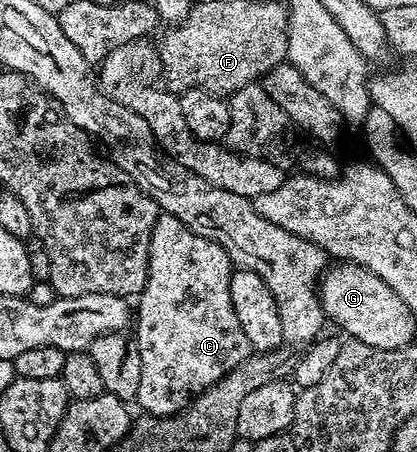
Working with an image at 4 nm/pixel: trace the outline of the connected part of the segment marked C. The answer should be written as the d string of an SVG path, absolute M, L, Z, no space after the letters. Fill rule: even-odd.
M161 214L158 218L155 219L155 225L153 226L153 234L151 235L151 241L149 242L149 262L148 262L148 280L145 282L144 290L137 297L138 303L141 302L143 305L140 306L139 312L137 308L137 315L133 320L133 333L135 332L135 336L133 335L133 347L135 347L139 351L139 357L141 358L141 386L139 387L139 395L137 397L137 404L140 404L142 411L147 413L150 416L171 416L175 412L179 412L181 409L187 407L188 404L191 403L192 400L195 399L196 396L200 396L200 394L209 386L213 386L218 380L220 380L225 373L229 370L233 370L236 368L240 362L247 359L248 356L252 355L253 349L251 347L251 343L245 338L245 330L241 330L241 322L237 322L237 314L233 310L233 302L229 298L229 282L231 281L231 273L233 271L233 265L231 259L229 258L229 254L225 254L225 250L221 246L217 246L217 242L209 242L205 238L201 238L197 234L193 234L193 230L189 230L185 227L183 223L177 218L173 218L172 216ZM151 296L163 296L159 300L159 308L155 304L147 304L151 300Z

